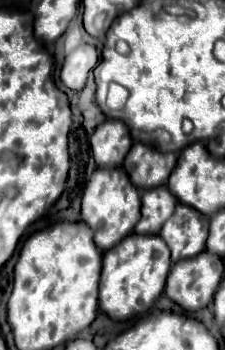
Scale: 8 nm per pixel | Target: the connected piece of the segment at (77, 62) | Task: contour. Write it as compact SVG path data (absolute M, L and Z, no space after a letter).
M81 45L65 57L61 67L61 81L65 87L73 91L81 91L85 87L87 75L97 65L97 51L93 45Z

